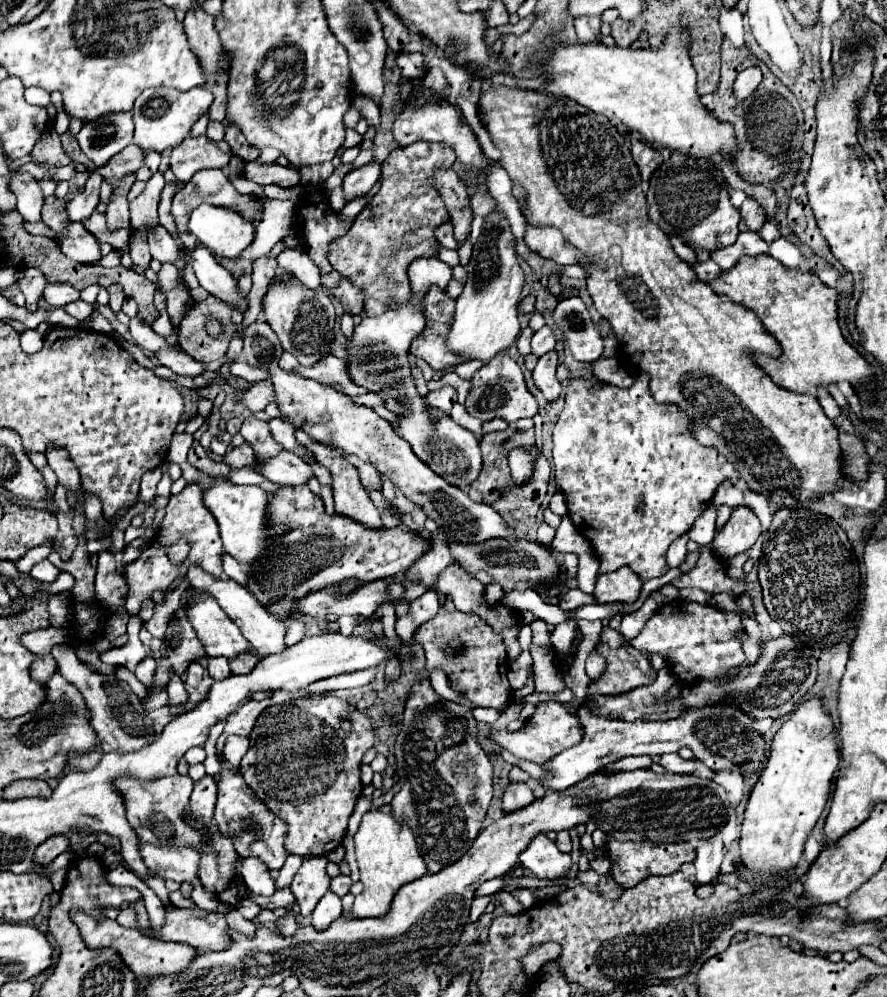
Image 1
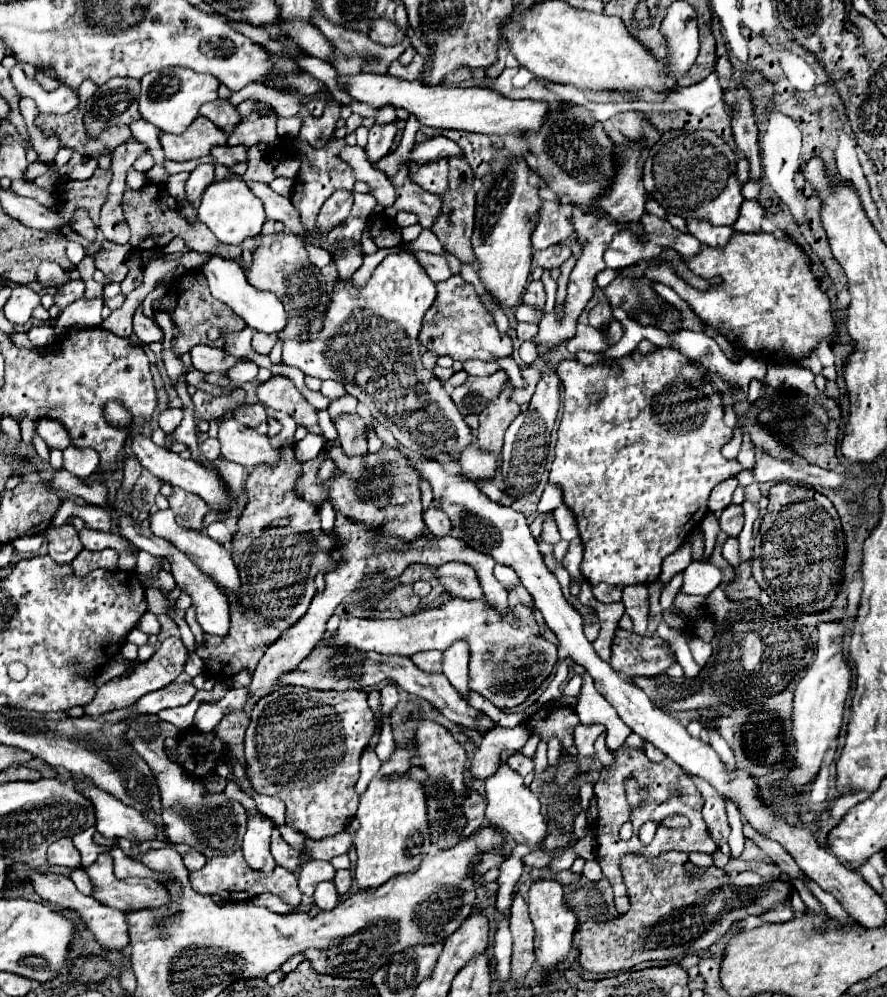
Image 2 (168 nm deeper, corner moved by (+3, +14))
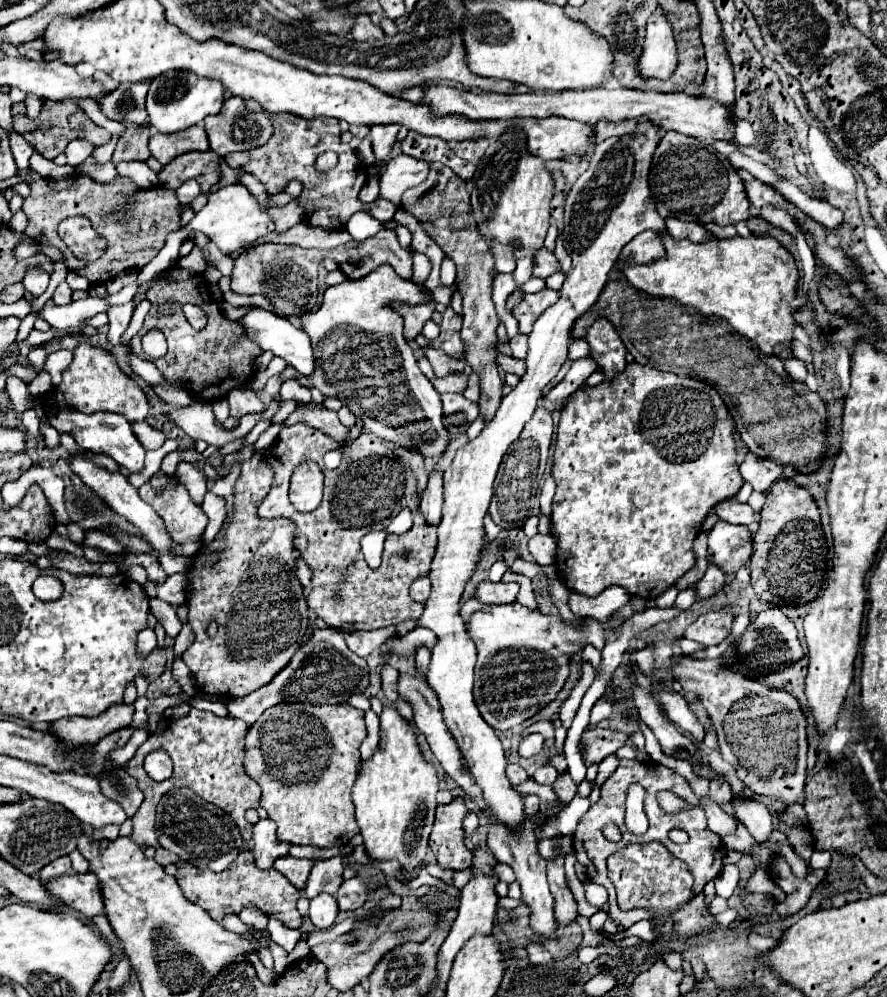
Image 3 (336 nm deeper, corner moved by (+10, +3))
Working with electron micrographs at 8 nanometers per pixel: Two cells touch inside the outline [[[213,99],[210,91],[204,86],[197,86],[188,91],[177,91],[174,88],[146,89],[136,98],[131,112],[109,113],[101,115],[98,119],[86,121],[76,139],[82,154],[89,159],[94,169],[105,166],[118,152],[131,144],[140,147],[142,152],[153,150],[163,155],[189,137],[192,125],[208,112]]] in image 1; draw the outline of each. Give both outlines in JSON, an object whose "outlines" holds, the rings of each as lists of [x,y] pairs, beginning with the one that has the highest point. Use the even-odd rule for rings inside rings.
{"outlines":[[[[204,86],[188,91],[174,88],[146,89],[136,98],[131,109],[135,125],[132,144],[140,147],[142,152],[153,150],[161,155],[168,153],[189,137],[192,125],[208,112],[213,99]]],[[[131,112],[109,113],[84,122],[76,139],[82,154],[97,169],[132,144],[134,128]]]]}

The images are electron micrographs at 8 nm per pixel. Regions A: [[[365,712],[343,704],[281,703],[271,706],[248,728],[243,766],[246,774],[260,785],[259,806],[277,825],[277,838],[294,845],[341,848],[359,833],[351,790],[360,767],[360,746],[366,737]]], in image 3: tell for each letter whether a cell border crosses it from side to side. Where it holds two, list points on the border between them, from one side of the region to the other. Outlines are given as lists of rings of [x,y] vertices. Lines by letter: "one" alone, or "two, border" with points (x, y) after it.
A: one

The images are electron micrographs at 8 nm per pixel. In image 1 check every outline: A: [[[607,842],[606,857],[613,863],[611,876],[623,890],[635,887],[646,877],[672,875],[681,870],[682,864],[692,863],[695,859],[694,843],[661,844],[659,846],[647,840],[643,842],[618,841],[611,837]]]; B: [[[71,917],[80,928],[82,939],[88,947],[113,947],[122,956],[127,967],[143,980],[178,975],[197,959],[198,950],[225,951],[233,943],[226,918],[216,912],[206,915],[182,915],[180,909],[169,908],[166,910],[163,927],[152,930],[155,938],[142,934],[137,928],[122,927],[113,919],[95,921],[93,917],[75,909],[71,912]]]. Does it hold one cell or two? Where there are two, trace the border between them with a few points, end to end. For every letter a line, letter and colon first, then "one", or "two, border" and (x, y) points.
A: one
B: two, border (155, 938), (183, 942), (197, 950)

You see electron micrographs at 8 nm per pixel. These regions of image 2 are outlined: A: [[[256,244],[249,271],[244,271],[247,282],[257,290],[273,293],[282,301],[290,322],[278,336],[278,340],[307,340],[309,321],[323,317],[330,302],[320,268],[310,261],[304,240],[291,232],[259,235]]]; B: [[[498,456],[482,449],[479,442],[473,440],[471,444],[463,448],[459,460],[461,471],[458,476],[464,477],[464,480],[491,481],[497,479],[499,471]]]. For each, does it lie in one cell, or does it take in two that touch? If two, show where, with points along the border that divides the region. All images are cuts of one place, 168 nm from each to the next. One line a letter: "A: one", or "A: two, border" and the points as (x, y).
A: one
B: one

